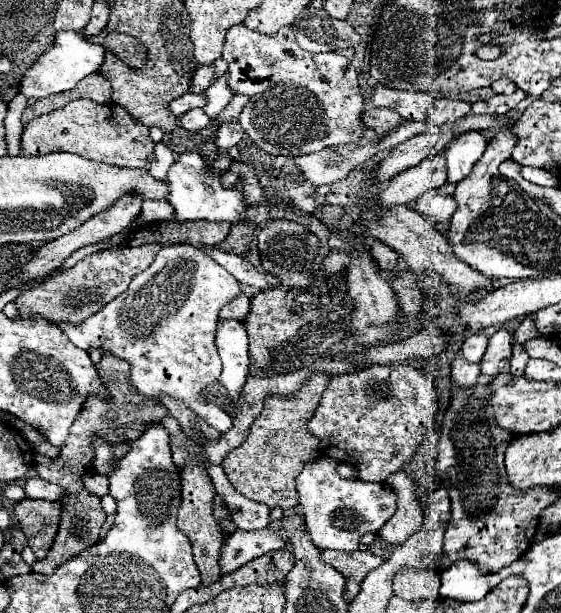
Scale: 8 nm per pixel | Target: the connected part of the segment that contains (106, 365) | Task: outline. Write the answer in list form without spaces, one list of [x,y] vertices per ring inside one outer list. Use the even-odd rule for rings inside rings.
[[[104,354],[102,360],[96,364],[96,370],[110,398],[90,396],[84,402],[82,412],[78,414],[69,429],[66,442],[60,446],[58,460],[50,460],[40,454],[34,458],[34,470],[38,472],[38,476],[64,488],[64,498],[58,500],[62,506],[62,516],[60,516],[60,526],[58,526],[54,544],[44,560],[38,560],[32,564],[32,570],[38,574],[54,574],[58,566],[62,566],[66,560],[72,560],[74,556],[84,552],[88,546],[94,546],[100,538],[100,528],[106,520],[106,514],[102,510],[100,498],[96,494],[90,494],[82,484],[82,478],[86,474],[92,474],[90,466],[96,458],[96,450],[92,446],[94,430],[98,430],[98,436],[102,436],[102,440],[113,444],[134,441],[146,430],[148,422],[160,422],[168,414],[168,410],[156,398],[148,398],[134,388],[130,380],[130,364],[126,360]]]

